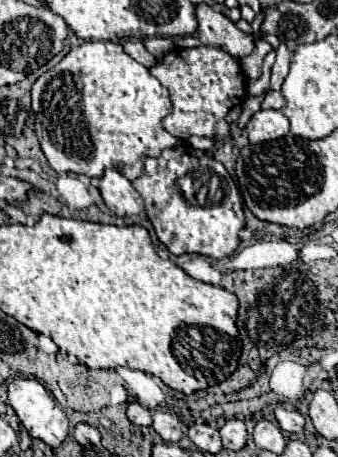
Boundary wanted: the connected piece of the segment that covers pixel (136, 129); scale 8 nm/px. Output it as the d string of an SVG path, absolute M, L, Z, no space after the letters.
M84 41L72 47L58 65L32 85L32 111L36 113L36 135L42 151L56 173L100 177L106 167L112 167L132 181L142 175L144 157L158 157L162 149L180 143L180 139L174 139L162 129L162 119L172 111L166 87L162 87L144 65L126 55L120 43Z

